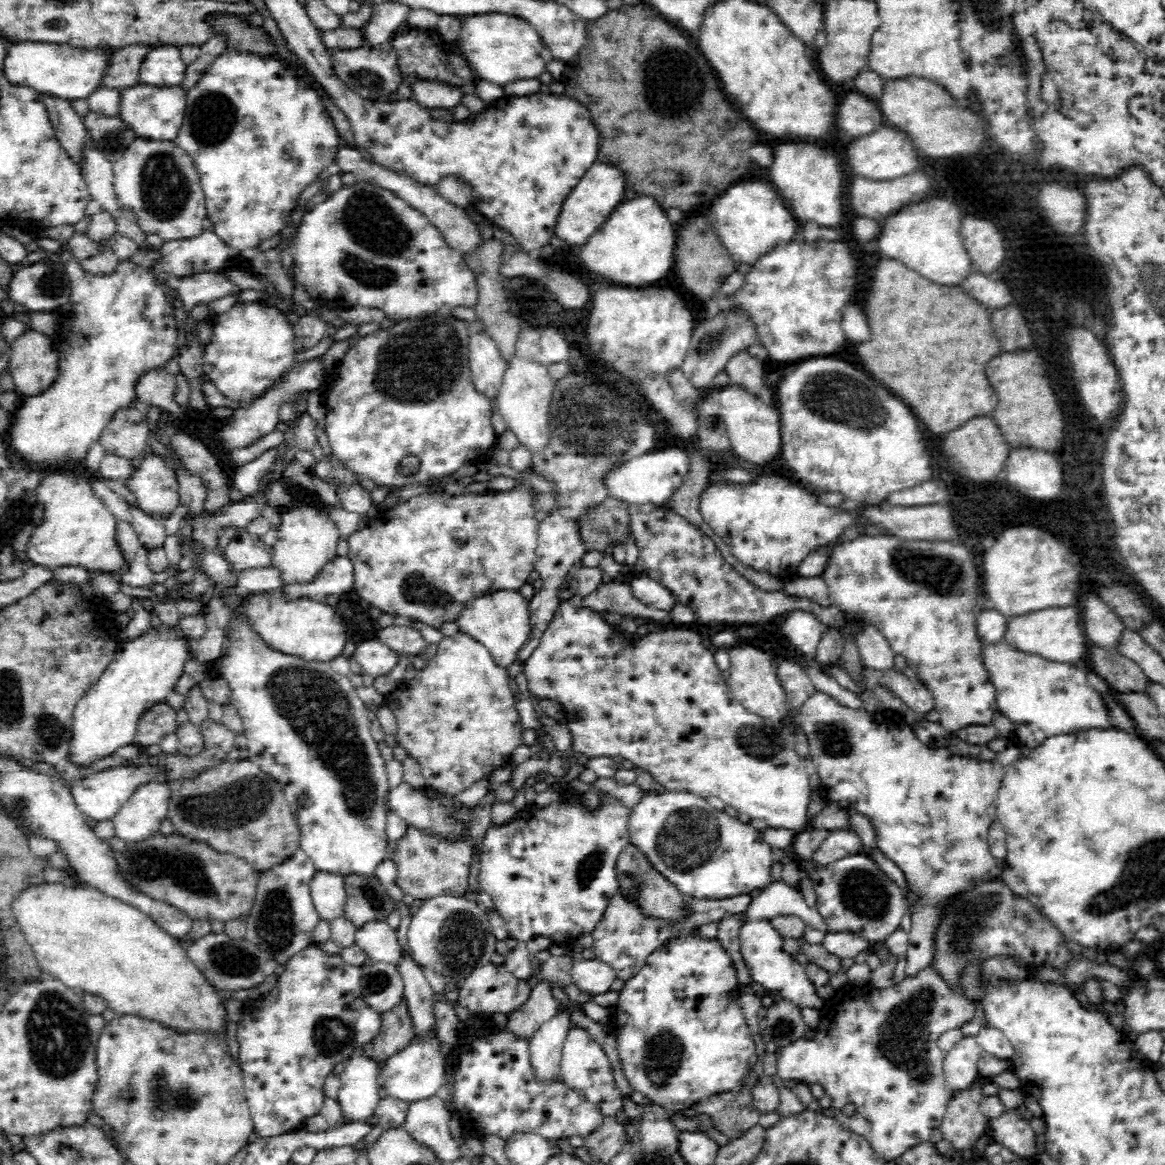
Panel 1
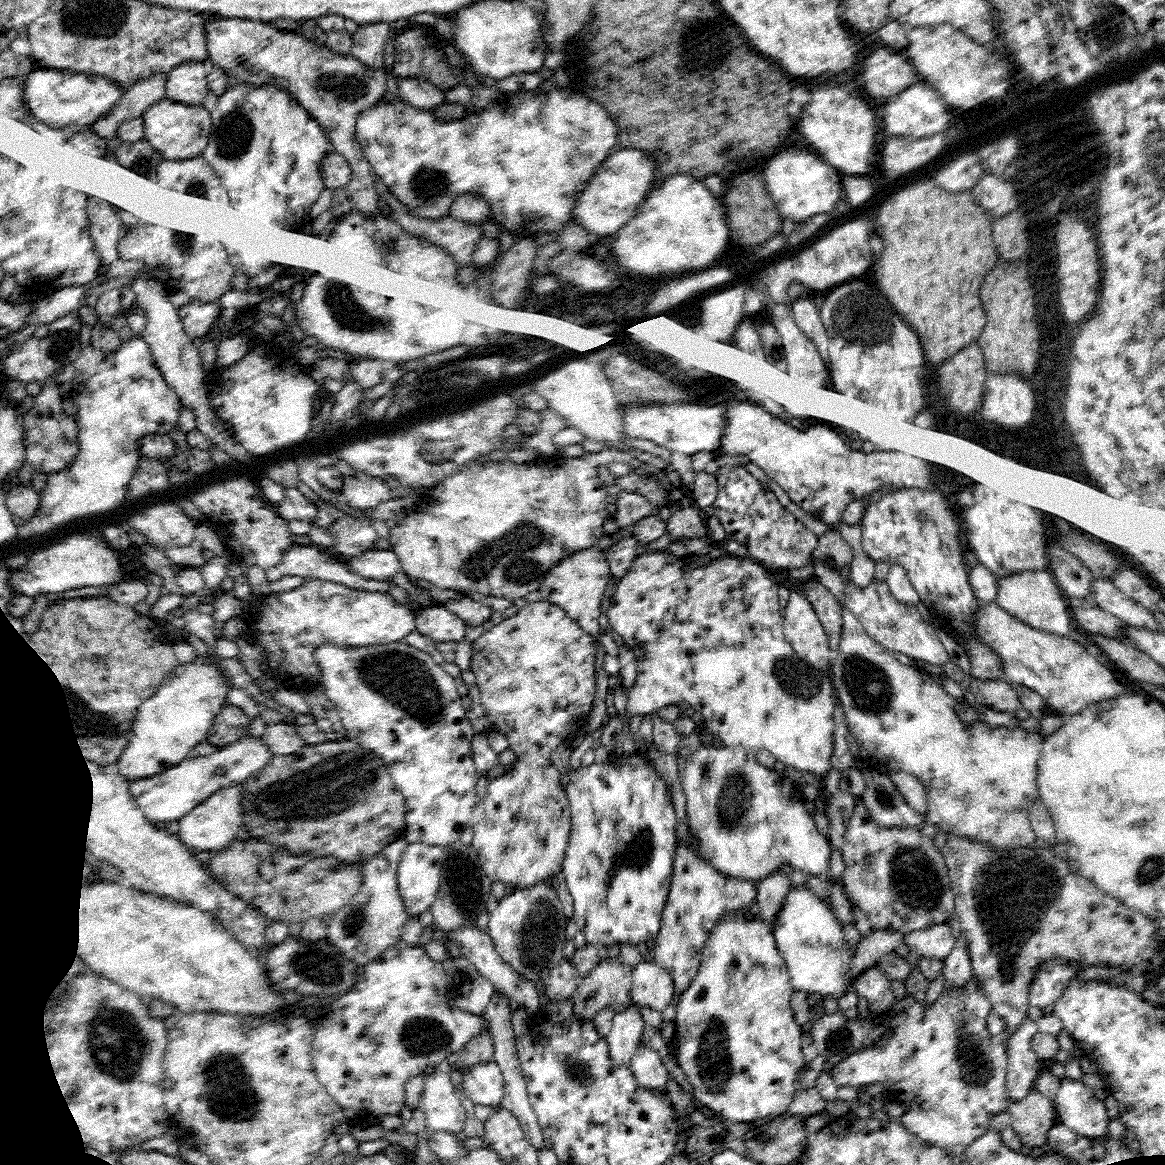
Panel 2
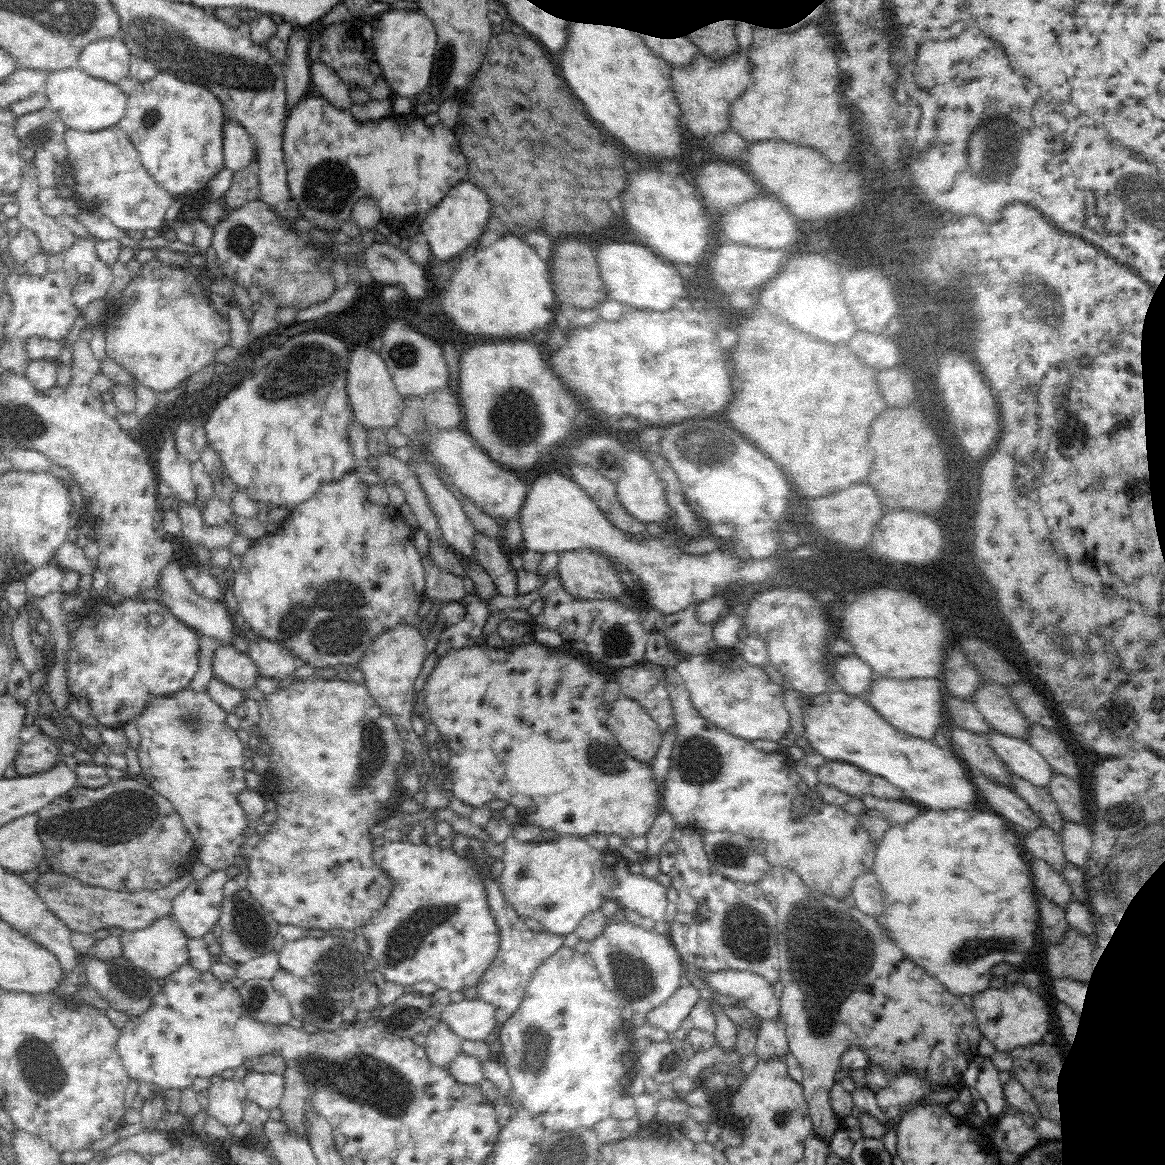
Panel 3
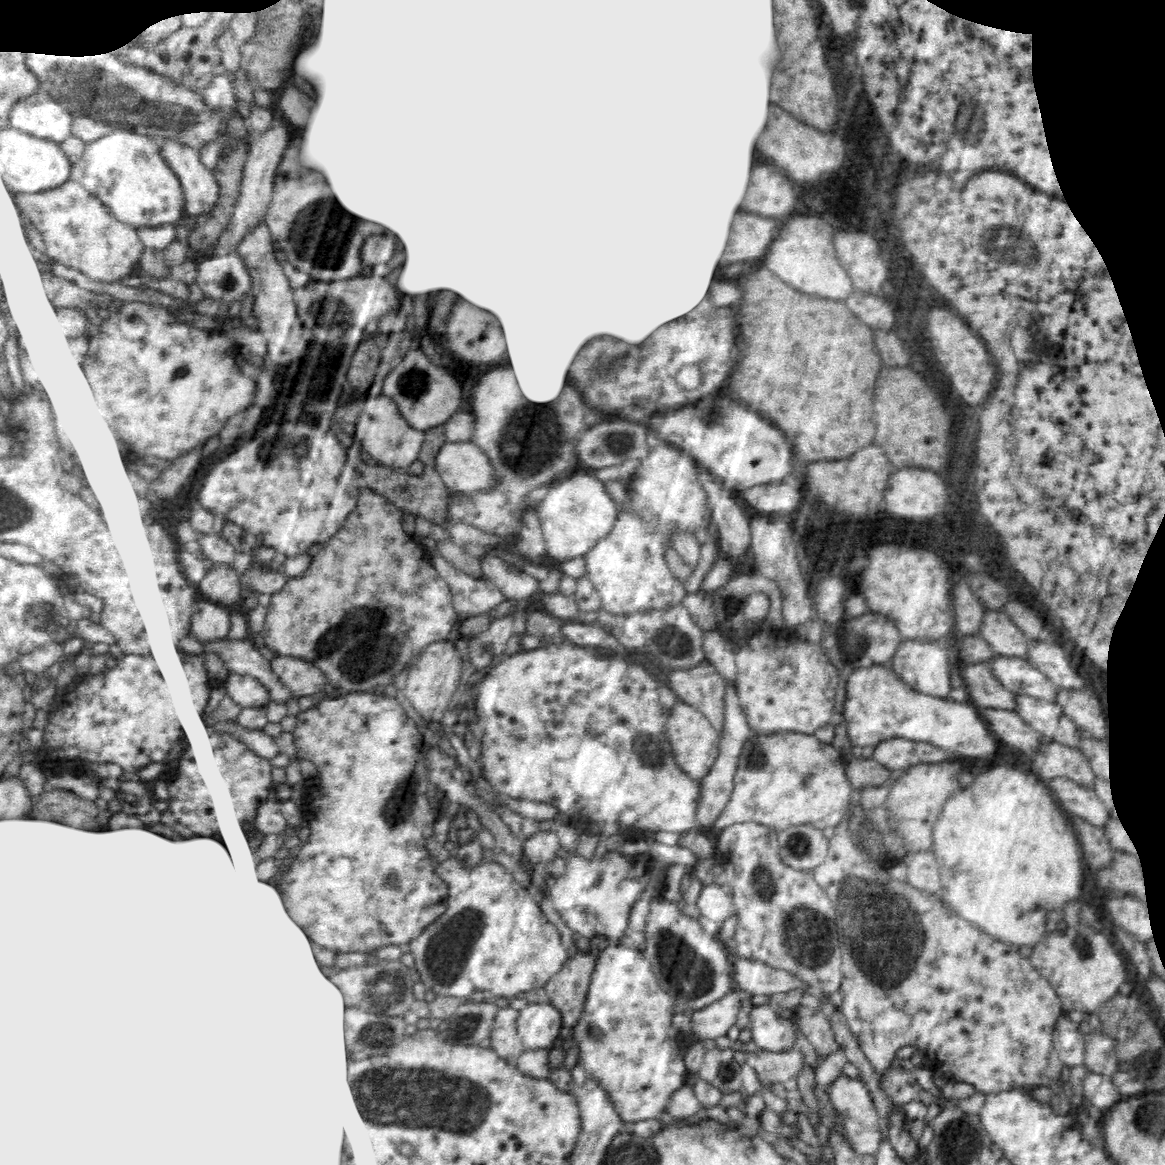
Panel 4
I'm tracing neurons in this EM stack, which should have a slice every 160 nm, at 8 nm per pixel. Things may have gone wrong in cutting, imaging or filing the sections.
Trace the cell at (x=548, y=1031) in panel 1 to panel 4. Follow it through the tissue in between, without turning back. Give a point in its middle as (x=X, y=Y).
(x=505, y=1040)

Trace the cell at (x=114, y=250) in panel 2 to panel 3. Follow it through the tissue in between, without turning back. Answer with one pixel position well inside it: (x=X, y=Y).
(x=56, y=240)

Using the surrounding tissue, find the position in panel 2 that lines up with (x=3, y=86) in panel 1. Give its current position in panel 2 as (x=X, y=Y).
(x=44, y=112)

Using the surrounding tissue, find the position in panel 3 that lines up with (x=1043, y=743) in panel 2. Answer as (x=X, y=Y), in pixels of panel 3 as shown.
(x=885, y=823)

